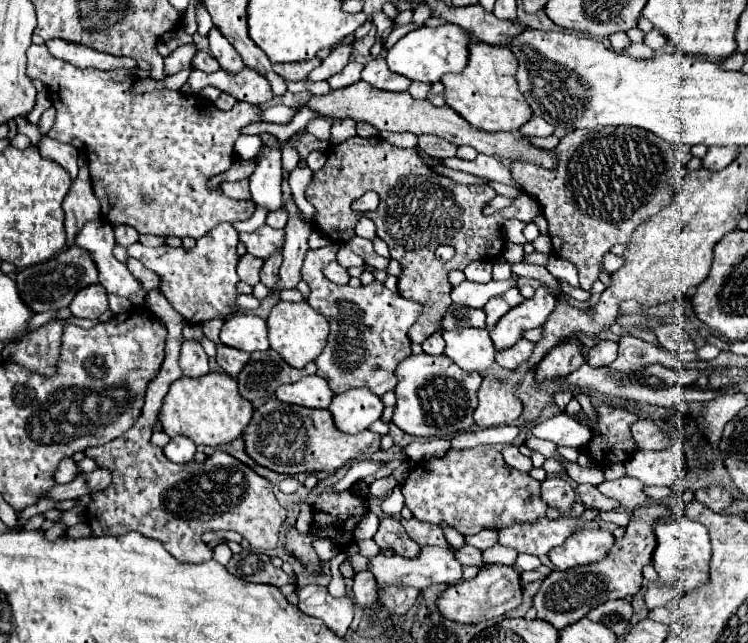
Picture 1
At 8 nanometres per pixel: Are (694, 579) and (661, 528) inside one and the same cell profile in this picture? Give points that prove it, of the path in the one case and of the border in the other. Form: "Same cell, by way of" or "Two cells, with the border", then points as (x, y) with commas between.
Same cell, by way of (694, 575), (683, 563)

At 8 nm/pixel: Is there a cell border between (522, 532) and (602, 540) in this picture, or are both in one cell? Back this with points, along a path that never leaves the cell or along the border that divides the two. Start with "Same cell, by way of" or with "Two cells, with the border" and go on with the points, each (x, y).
Two cells, with the border (548, 554), (548, 551), (550, 551), (550, 549), (563, 545), (566, 542), (566, 539), (569, 539), (570, 535), (573, 535), (579, 529)

